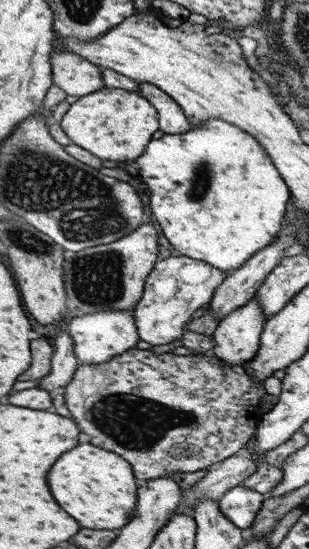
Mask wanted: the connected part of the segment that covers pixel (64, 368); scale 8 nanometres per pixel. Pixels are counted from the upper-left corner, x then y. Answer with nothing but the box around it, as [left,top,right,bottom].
[37,332,78,392]

